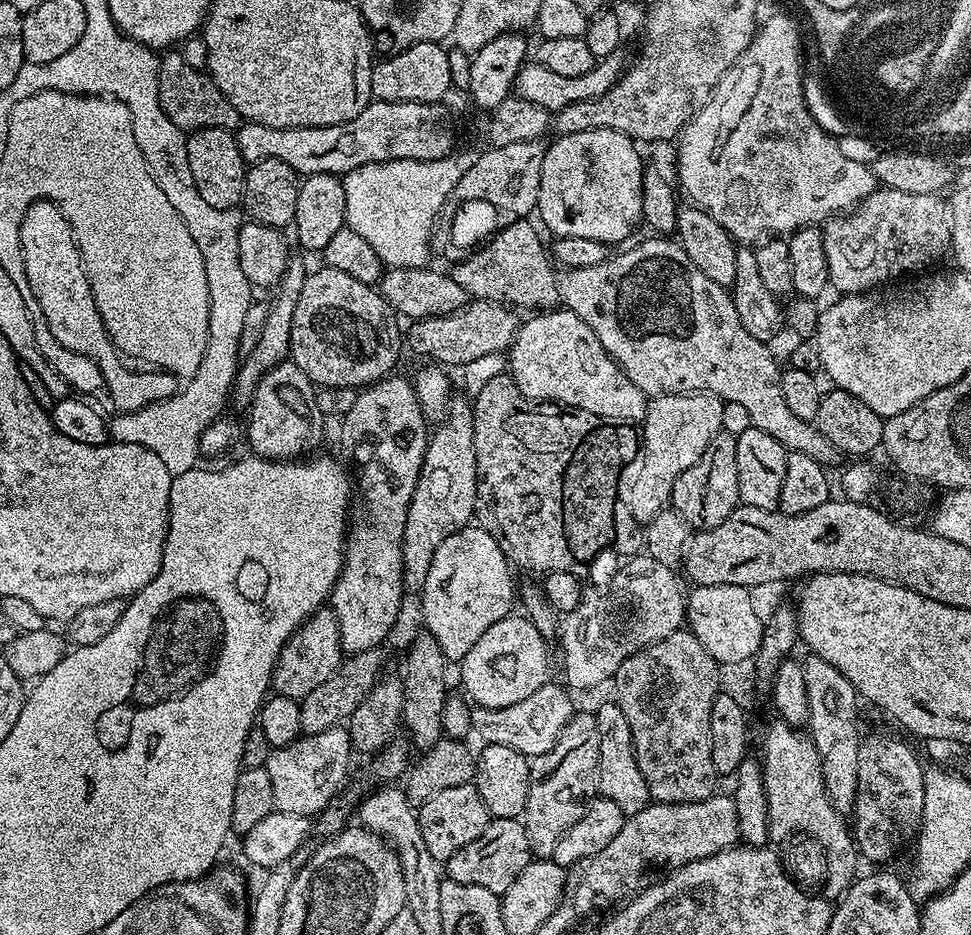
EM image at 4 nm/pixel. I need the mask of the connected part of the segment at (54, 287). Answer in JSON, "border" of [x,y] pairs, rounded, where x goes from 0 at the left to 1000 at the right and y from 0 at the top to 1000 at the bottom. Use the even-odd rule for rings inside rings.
{"border":[[[37,214],[28,222],[20,246],[20,258],[23,259],[24,283],[27,284],[33,320],[39,323],[40,332],[47,340],[55,367],[98,387],[120,442],[148,437],[161,429],[182,422],[185,409],[181,402],[154,394],[142,400],[128,389],[129,384],[112,361],[97,323],[74,240],[57,217],[53,214]]]}

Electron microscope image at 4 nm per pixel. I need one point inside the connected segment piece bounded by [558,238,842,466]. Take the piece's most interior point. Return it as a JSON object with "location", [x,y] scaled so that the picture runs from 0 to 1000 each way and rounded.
{"location":[692,353]}

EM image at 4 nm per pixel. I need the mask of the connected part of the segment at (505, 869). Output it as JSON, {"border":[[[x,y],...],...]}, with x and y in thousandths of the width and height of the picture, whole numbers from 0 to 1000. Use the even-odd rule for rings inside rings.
{"border":[[[507,875],[504,876],[501,888],[496,888],[488,901],[476,905],[476,909],[472,909],[472,913],[459,922],[459,937],[460,940],[476,943],[480,948],[496,948],[496,952],[518,956],[525,943],[529,943],[529,939],[533,939],[533,935],[538,935],[538,930],[542,930],[549,919],[546,896],[537,878]]]}

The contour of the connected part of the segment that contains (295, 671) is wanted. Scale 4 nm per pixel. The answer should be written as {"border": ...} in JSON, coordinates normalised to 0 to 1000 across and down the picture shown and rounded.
{"border":[[[335,648],[313,664],[310,672],[289,693],[288,703],[280,716],[279,739],[285,744],[298,744],[301,749],[310,750],[315,742],[319,742],[319,738],[332,734],[332,729],[336,729],[336,725],[346,719],[351,708],[350,671],[345,655]]]}

